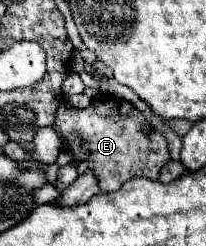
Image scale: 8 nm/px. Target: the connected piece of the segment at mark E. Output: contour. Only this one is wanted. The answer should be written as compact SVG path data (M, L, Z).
M98 95L88 109L74 109L70 103L60 105L58 115L56 115L56 125L54 129L60 133L66 149L74 155L74 161L86 161L88 169L96 175L98 179L98 187L100 191L116 191L120 189L128 179L132 177L148 177L152 181L158 179L160 169L168 163L170 159L170 151L168 151L168 141L166 137L142 115L140 109L132 109L132 103L126 101L122 105L122 101L116 95Z

